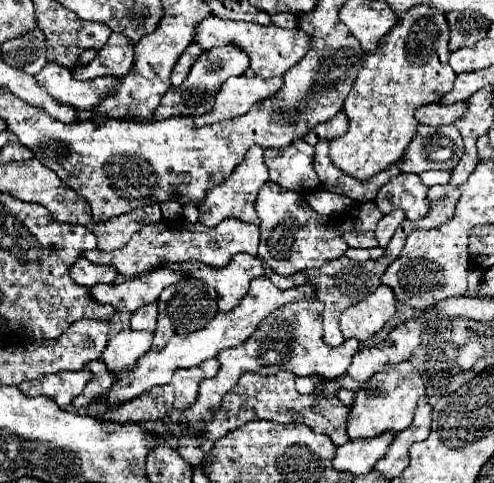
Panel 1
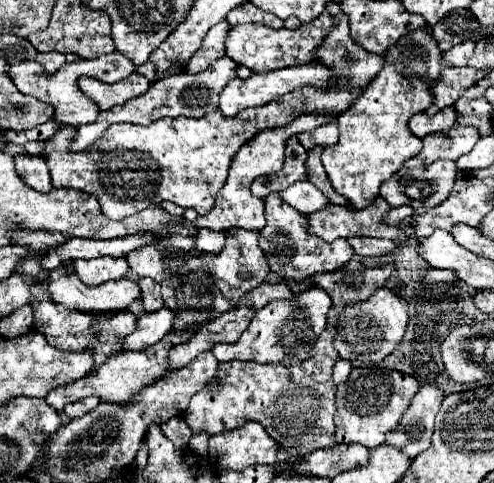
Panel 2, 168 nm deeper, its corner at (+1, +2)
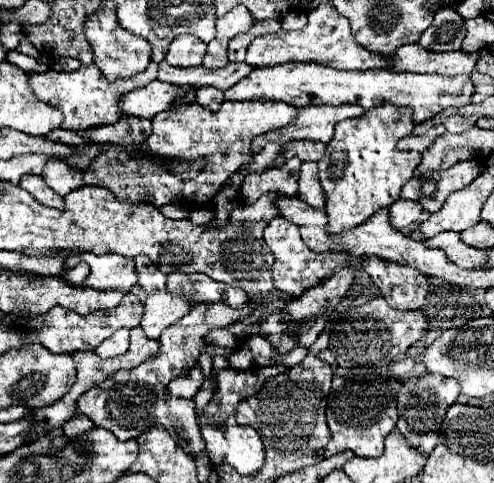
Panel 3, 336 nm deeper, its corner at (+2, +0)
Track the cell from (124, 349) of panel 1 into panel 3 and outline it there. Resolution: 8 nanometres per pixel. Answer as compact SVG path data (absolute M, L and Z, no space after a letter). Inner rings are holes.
M151 293L145 299L145 315L141 319L141 327L147 337L159 339L161 333L179 321L185 313L191 311L191 301L183 295L173 293Z

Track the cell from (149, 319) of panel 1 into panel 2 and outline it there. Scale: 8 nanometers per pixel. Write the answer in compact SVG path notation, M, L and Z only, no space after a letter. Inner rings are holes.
M142 277L138 281L140 289L142 289L142 303L144 303L144 313L154 313L158 311L164 303L162 303L162 297L160 297L160 285L154 281L154 279L148 279L148 277Z

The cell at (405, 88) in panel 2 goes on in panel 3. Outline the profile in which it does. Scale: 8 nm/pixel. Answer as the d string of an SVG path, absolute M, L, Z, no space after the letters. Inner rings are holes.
M389 103L369 109L363 117L345 119L337 125L325 157L319 161L319 181L325 193L325 213L329 219L325 231L329 235L353 229L379 209L399 201L401 187L413 177L415 167L421 163L421 153L401 153L397 149L397 141L411 131L411 109Z

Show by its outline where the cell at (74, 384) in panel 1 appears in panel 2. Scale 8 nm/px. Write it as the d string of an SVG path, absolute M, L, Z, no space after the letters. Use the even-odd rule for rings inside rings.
M194 329L184 331L184 335L176 335L176 333L168 333L160 343L156 343L154 347L142 349L142 351L124 351L122 355L110 355L110 359L106 359L106 363L102 363L102 367L96 367L92 371L88 371L88 375L84 375L82 379L66 385L66 387L56 387L54 391L50 391L50 395L46 395L46 403L52 405L58 413L64 409L66 403L72 401L80 401L84 397L96 395L102 401L112 401L112 403L126 403L130 401L134 395L140 393L142 387L154 383L156 379L160 379L166 371L168 371L168 349L184 343L192 337Z

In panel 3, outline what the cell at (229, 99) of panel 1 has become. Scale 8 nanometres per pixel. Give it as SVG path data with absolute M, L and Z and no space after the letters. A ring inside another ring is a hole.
M281 63L273 67L257 67L235 87L225 91L225 99L231 101L251 101L251 99L271 99L285 101L295 107L305 105L343 105L357 103L363 109L371 109L383 103L397 107L411 107L413 121L423 123L439 115L447 107L463 107L471 103L473 83L469 75L465 77L443 77L443 75L421 75L421 73L393 73L393 71L341 71L325 65L313 63Z

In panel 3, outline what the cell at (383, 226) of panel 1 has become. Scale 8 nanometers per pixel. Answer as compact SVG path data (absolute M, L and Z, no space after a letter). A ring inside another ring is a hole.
M397 201L389 207L389 221L395 229L401 231L413 225L421 213L423 213L423 207L419 201Z

